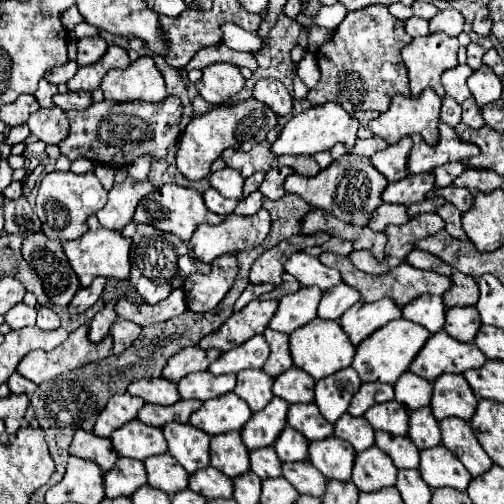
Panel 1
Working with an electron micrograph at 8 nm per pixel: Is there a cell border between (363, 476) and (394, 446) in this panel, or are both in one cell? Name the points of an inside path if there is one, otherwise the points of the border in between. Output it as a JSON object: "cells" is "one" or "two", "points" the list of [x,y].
{"cells":"two","points":[[375,444],[376,447],[379,447],[382,451],[385,451],[388,455],[390,455],[392,461],[394,462],[396,470]]}

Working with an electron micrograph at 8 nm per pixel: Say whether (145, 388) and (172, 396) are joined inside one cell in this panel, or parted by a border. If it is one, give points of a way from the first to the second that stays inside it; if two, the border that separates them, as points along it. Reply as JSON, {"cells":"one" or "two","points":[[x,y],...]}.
{"cells":"one","points":[[157,395]]}

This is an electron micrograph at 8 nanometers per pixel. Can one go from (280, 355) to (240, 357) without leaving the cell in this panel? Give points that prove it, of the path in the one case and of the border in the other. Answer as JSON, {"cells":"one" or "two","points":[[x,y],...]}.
{"cells":"two","points":[[262,369],[263,364],[268,360],[268,357],[270,356],[270,348],[268,342],[266,341],[266,338],[264,337],[264,334]]}

